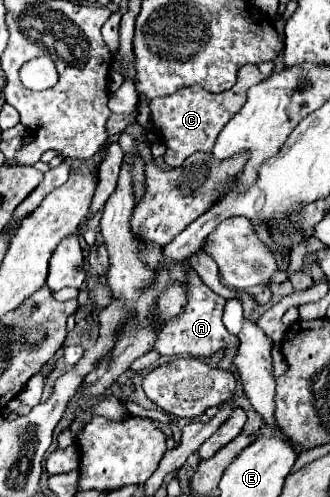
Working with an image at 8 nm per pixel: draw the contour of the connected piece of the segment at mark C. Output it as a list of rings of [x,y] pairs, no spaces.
[[[244,65],[238,71],[238,81],[230,91],[222,93],[208,93],[202,87],[184,87],[168,97],[152,99],[150,101],[150,125],[154,131],[154,137],[166,145],[164,163],[168,167],[180,167],[186,157],[190,157],[196,151],[212,151],[220,131],[224,129],[224,123],[228,123],[246,103],[246,91],[260,83],[264,75],[258,71],[256,65]]]

